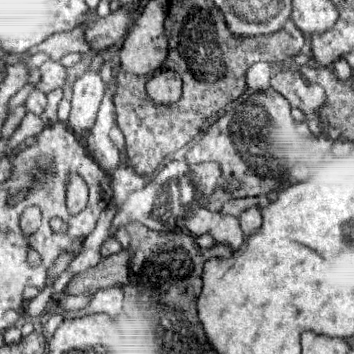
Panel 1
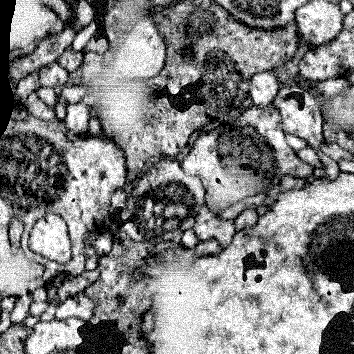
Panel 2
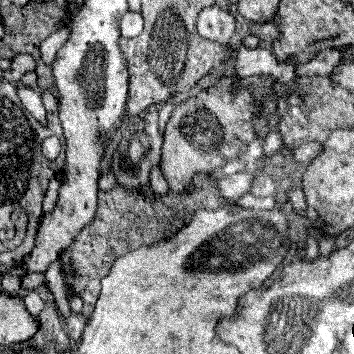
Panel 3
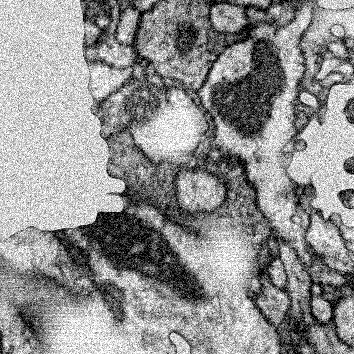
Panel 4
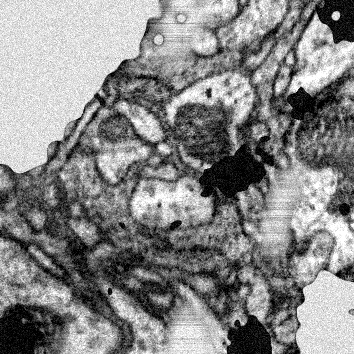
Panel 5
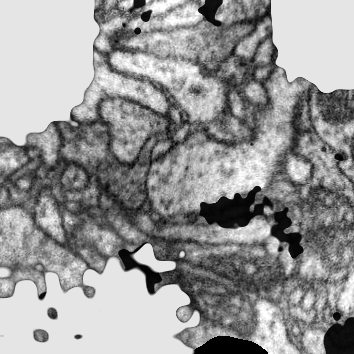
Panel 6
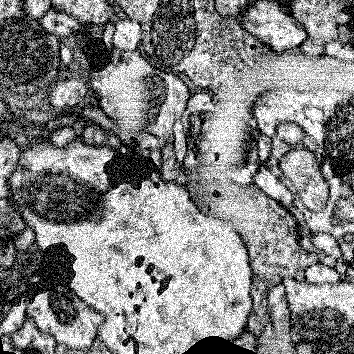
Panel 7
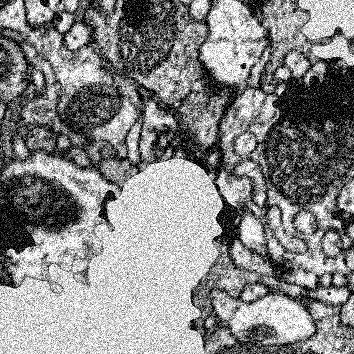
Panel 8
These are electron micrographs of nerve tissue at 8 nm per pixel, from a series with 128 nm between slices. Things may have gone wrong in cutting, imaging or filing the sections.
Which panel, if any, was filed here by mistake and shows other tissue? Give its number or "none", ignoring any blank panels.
none

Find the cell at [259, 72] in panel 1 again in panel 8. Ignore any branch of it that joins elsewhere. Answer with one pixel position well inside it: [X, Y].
[75, 39]

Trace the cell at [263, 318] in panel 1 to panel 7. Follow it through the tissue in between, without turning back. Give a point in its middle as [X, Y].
[174, 293]

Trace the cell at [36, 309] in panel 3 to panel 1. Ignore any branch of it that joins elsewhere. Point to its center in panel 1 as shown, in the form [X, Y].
[109, 301]

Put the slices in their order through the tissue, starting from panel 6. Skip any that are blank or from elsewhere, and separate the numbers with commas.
6, 5, 4, 3, 8, 7, 2, 1

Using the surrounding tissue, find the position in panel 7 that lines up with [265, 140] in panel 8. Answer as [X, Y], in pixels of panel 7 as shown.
[323, 132]

